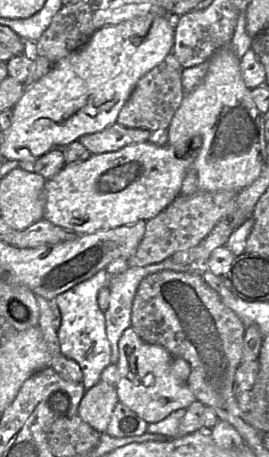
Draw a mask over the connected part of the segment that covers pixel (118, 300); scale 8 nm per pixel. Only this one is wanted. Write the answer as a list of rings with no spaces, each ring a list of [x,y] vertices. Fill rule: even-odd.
[[[166,258],[156,264],[130,267],[125,272],[110,277],[108,282],[110,289],[109,307],[104,314],[106,334],[111,346],[111,363],[117,364],[119,339],[123,332],[132,325],[132,306],[141,281],[153,273],[164,270],[187,272],[201,268],[204,267],[178,264],[171,258]]]

